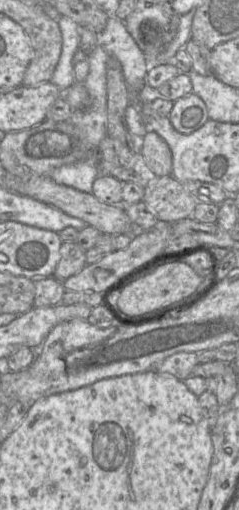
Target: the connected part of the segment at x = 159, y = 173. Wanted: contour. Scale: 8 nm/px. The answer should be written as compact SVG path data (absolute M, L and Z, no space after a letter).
M148 132L143 137L141 154L145 164L158 178L171 176L171 149L156 132Z

